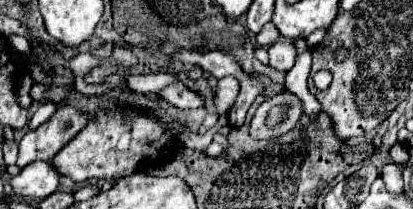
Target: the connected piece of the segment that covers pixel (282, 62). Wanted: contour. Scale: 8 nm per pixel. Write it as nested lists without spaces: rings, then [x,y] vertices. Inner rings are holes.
[[[276,41],[268,47],[268,55],[270,55],[270,67],[286,73],[294,67],[296,47],[294,43],[288,43],[288,41]]]

